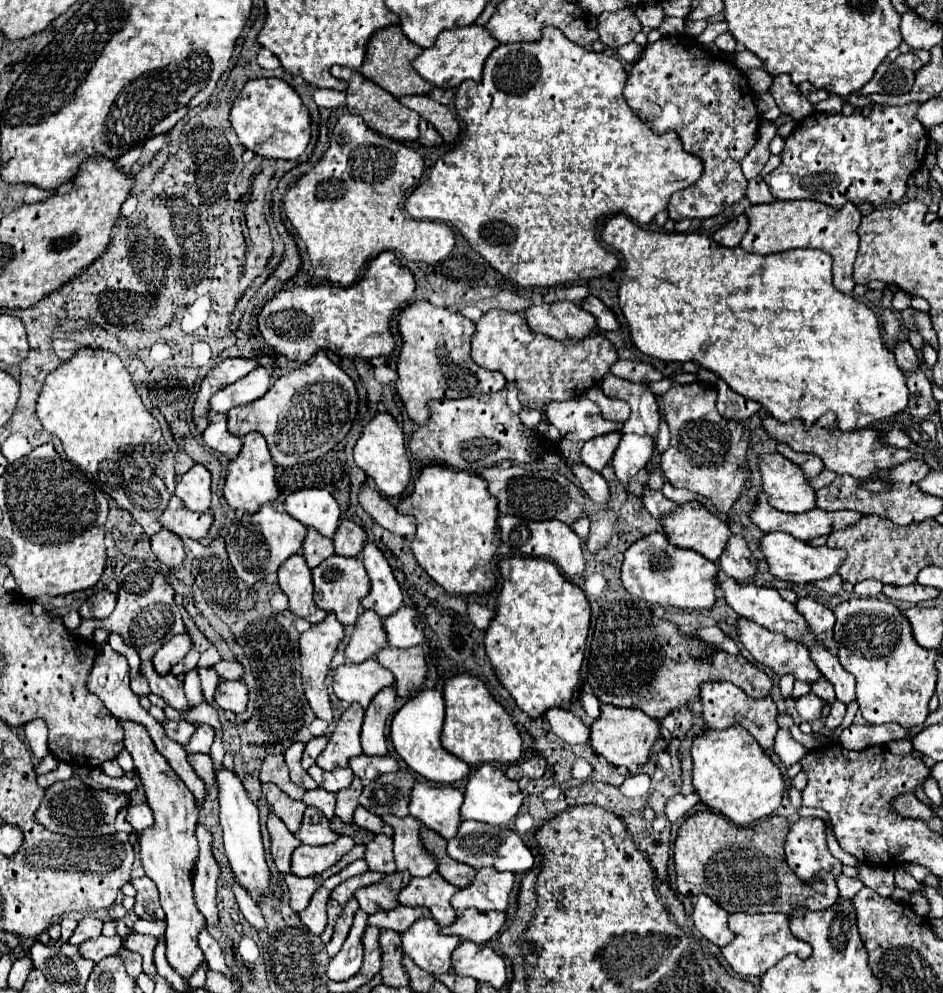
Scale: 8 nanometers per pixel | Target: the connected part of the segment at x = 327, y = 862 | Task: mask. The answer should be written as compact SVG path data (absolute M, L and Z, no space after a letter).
M341 836L337 842L327 846L299 846L291 860L291 872L297 876L315 876L337 864L351 848L353 838Z

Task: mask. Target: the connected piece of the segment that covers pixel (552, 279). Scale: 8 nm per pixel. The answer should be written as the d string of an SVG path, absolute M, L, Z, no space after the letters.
M553 26L543 30L543 38L539 42L499 44L485 62L481 81L466 80L457 88L455 110L465 124L465 134L461 136L461 140L451 152L447 152L445 156L437 160L437 164L431 170L431 176L427 176L427 182L421 182L413 190L413 194L405 200L405 210L413 218L441 220L455 226L467 238L471 248L475 248L497 272L501 272L505 278L511 278L525 288L531 288L531 286L553 288L553 286L575 284L579 280L591 280L591 278L599 278L603 274L615 272L619 268L619 258L613 252L605 250L595 236L599 218L607 214L625 214L637 224L649 224L655 220L655 216L661 210L667 208L673 192L691 186L703 174L703 160L683 150L683 144L679 136L675 134L675 130L655 134L649 128L649 124L629 108L629 104L623 98L625 82L627 82L627 72L617 58L579 46L571 42L569 38L565 38L565 34Z

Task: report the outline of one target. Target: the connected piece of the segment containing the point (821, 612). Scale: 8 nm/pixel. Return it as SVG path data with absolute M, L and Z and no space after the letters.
M811 596L799 598L797 610L805 616L811 632L817 636L817 640L827 646L833 654L837 654L837 642L833 636L833 626L835 626L835 614L821 602L817 602Z

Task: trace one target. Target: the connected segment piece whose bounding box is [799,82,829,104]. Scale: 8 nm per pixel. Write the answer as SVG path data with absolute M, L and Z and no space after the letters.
M803 82L803 84L799 84L799 92L811 102L811 104L817 104L817 102L821 102L821 100L825 100L829 94L825 92L825 90L817 90L813 84L809 84L809 82Z

